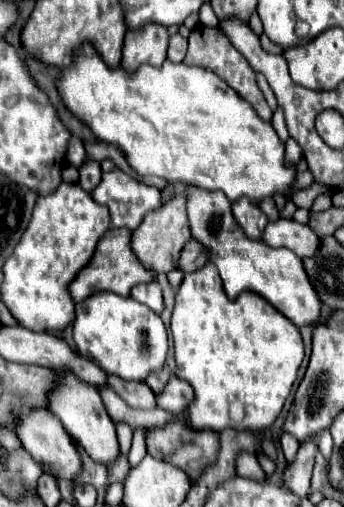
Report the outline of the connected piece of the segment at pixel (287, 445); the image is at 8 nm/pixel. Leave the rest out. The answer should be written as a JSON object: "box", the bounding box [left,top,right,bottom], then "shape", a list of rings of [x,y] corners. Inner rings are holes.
{"box":[280,433,298,461],"shape":[[[284,433],[280,441],[282,441],[282,451],[284,451],[284,455],[286,455],[286,461],[292,461],[292,459],[296,457],[296,451],[298,451],[298,441],[296,441],[296,437]]]}

